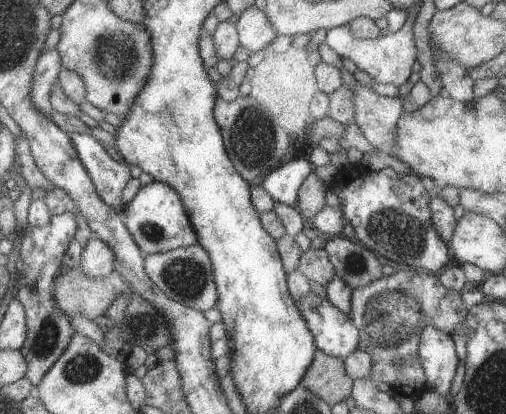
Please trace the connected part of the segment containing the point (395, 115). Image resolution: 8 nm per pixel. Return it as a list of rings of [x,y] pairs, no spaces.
[[[359,82],[347,89],[354,105],[354,123],[375,150],[390,155],[395,147],[395,126],[402,114],[403,100],[377,94]]]

